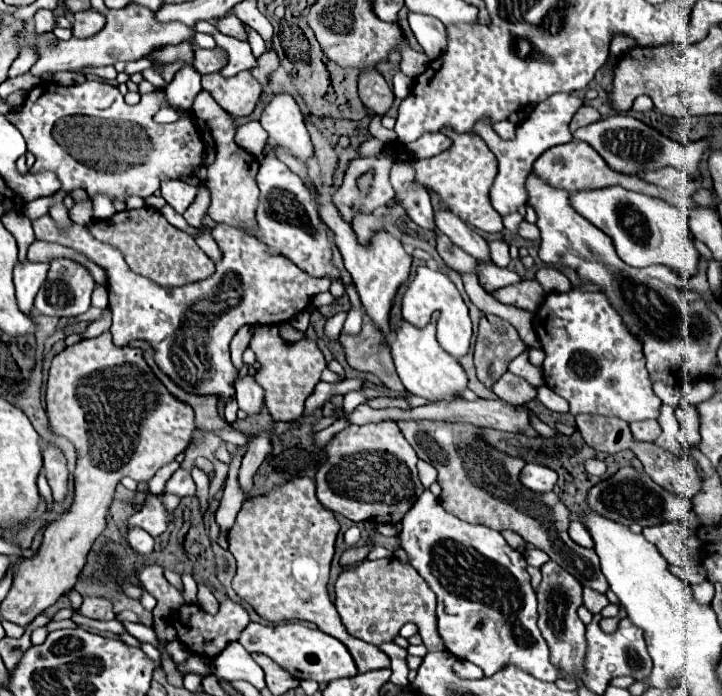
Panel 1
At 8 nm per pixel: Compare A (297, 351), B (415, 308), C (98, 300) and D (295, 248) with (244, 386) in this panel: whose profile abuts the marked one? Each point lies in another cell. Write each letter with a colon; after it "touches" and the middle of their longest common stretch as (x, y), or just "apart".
A: touches (261, 388)
B: apart
C: apart
D: apart

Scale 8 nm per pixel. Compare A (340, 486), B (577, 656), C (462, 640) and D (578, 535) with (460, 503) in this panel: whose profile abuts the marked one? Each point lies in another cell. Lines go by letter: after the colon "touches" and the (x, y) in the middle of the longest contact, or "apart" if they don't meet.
A: touches (407, 440)
B: touches (562, 567)
C: touches (464, 520)
D: touches (576, 542)

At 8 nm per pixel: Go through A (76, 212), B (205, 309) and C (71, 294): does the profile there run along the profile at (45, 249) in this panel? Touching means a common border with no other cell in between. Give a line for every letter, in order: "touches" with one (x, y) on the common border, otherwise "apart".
A: apart
B: touches (64, 245)
C: touches (67, 258)

